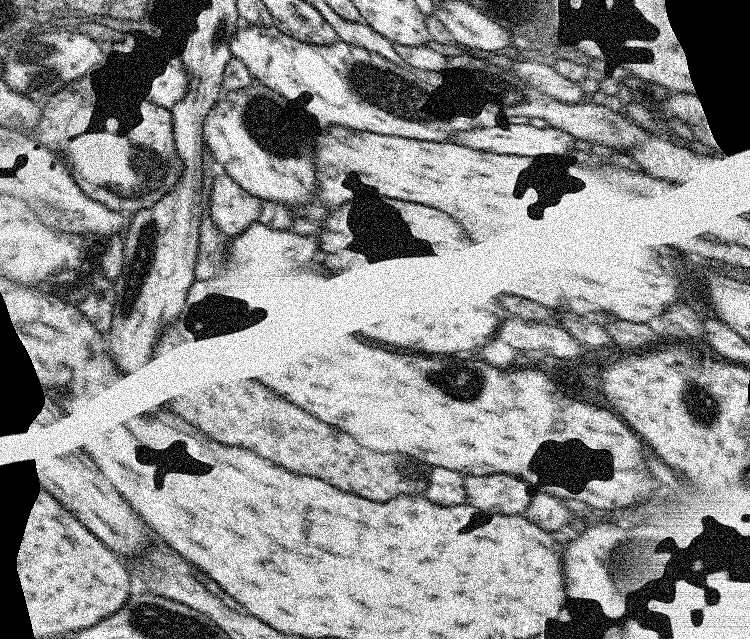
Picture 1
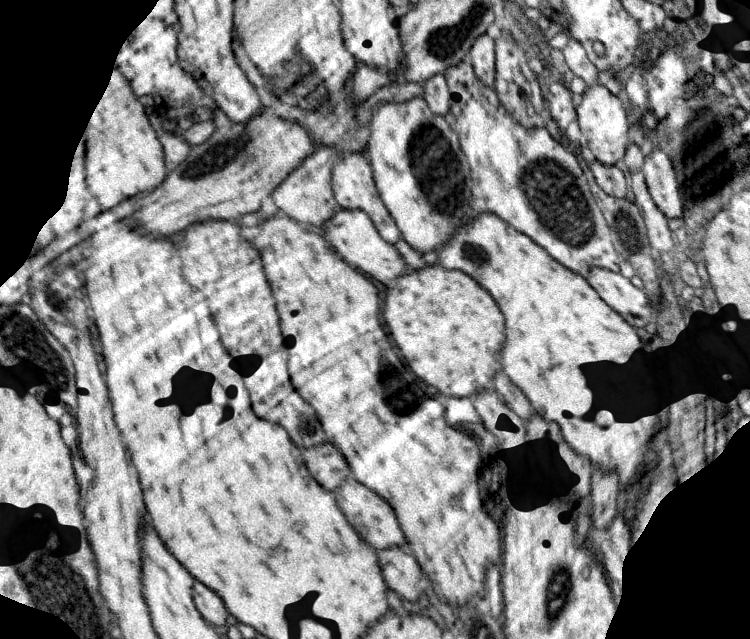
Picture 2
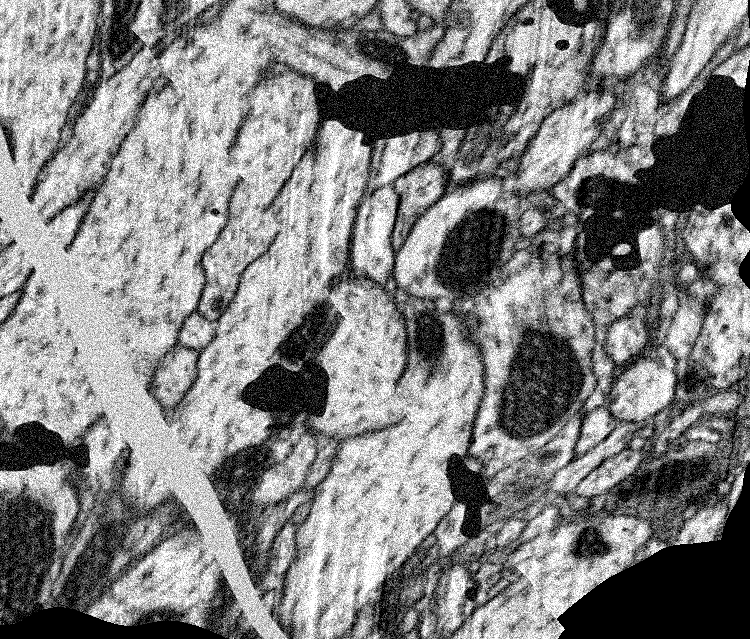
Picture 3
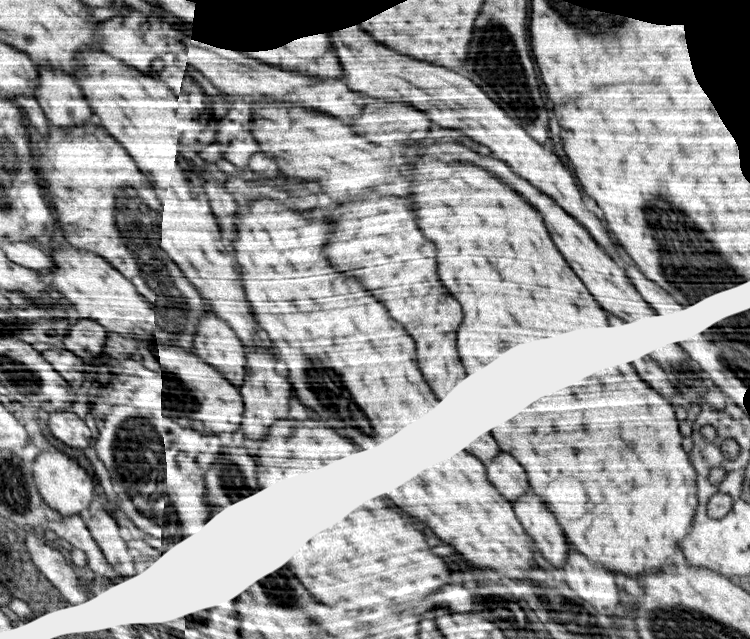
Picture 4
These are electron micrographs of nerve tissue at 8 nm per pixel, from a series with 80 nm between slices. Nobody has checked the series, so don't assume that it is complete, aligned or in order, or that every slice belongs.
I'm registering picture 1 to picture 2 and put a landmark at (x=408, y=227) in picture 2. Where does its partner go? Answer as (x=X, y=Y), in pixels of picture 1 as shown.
(x=295, y=197)

